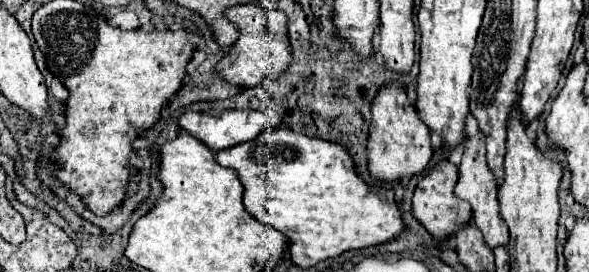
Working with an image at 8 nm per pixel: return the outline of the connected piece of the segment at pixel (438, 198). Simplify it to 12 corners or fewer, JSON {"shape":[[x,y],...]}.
{"shape":[[447,159],[421,177],[413,215],[437,239],[471,219]]}

